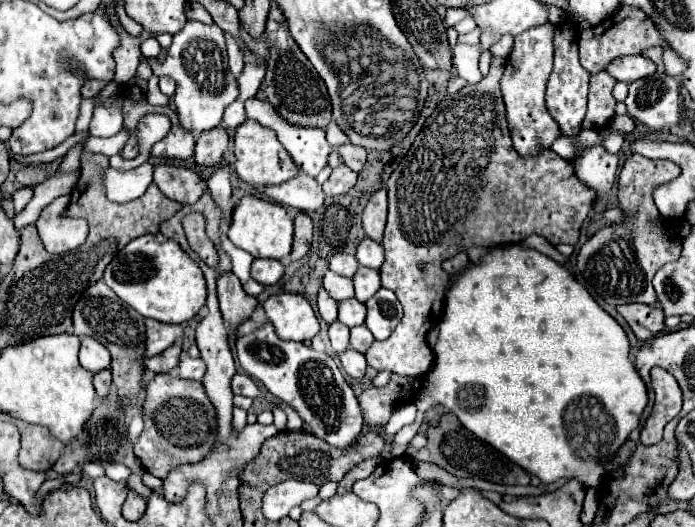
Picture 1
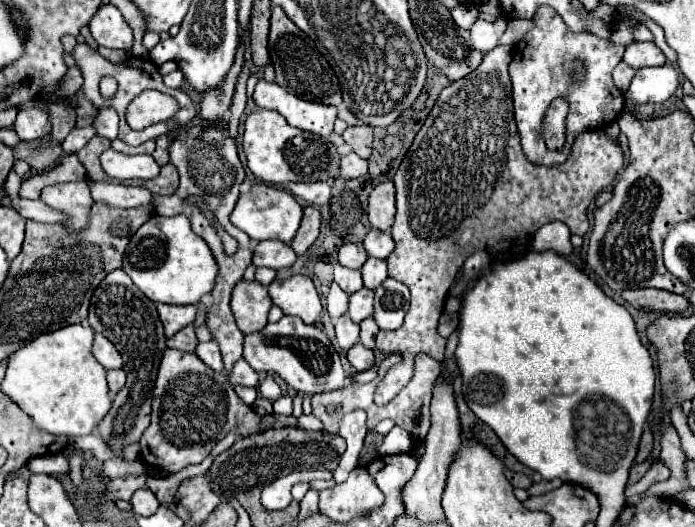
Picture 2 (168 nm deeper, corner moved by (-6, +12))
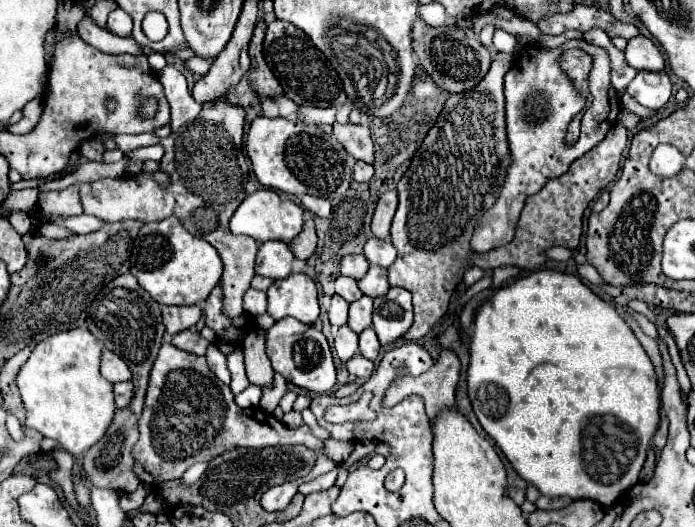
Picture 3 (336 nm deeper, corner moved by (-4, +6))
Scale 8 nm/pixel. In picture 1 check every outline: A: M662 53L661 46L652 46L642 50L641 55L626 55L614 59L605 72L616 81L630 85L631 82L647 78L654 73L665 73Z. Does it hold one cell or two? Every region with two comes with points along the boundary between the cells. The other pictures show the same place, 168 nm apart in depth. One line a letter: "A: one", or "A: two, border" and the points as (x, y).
A: two, border (640, 55), (647, 57), (656, 66), (657, 72)

